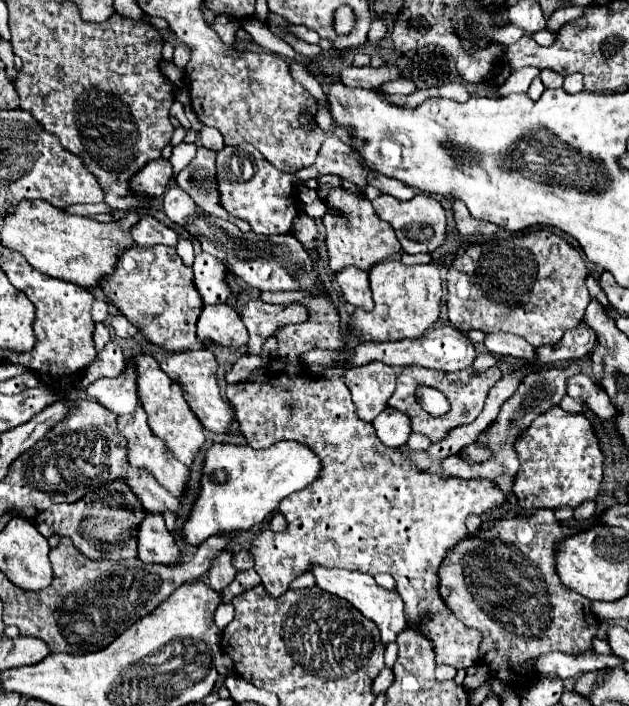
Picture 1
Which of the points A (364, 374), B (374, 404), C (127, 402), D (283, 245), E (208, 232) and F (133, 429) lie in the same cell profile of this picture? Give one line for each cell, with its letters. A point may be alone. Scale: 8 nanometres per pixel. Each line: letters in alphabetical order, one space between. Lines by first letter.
A B
C
D E
F

